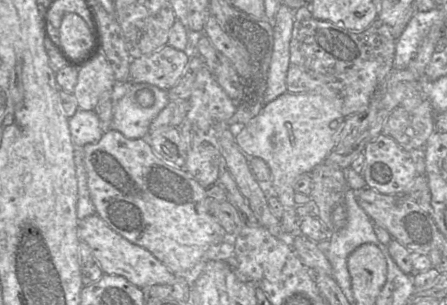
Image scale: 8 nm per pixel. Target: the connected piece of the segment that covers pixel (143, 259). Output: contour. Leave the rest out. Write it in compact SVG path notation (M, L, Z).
M97 214L79 221L80 239L86 242L104 274L122 276L131 284L144 289L154 285L171 284L175 277L182 277L191 286L199 277L206 263L198 263L191 270L176 276L162 262L145 248L131 243L129 240L112 230Z

